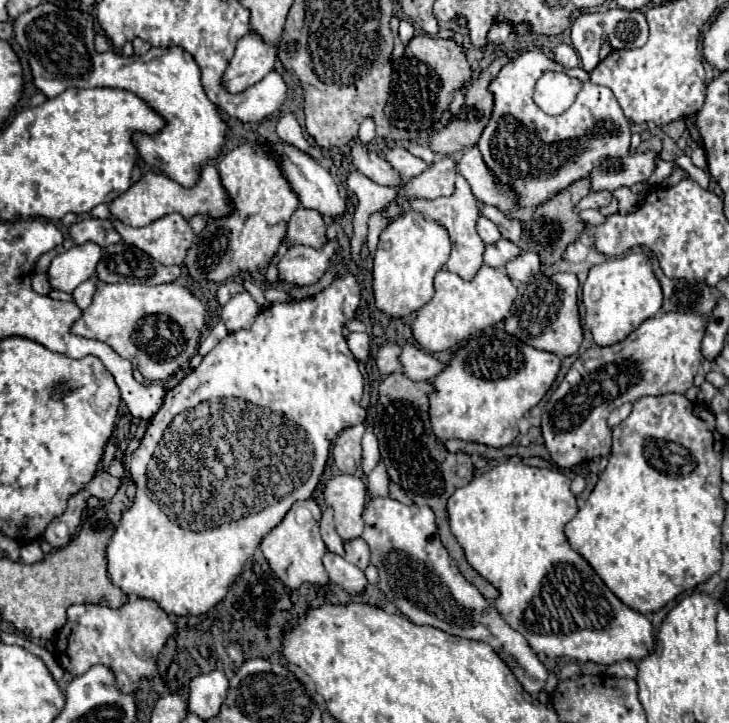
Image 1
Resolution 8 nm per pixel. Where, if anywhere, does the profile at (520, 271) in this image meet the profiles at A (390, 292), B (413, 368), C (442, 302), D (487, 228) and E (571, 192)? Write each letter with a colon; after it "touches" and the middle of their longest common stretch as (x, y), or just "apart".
A: apart
B: apart
C: touches (510, 277)
D: apart
E: touches (537, 255)

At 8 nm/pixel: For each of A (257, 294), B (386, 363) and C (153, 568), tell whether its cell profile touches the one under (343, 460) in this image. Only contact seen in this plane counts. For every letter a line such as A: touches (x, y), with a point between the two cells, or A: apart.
A: apart
B: apart
C: touches (341, 432)

